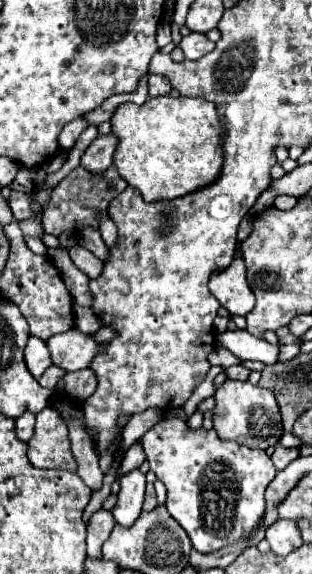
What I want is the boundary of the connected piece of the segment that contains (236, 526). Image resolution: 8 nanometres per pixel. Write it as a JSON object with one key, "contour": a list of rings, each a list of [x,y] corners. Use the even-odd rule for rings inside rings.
{"contour":[[[162,419],[158,421],[144,437],[140,437],[142,445],[134,443],[120,465],[120,473],[128,473],[136,467],[140,467],[146,459],[150,463],[150,469],[156,473],[156,477],[166,485],[166,505],[168,513],[184,527],[188,533],[192,545],[200,553],[212,553],[226,545],[234,545],[234,541],[242,541],[242,537],[252,537],[258,527],[262,525],[262,513],[266,511],[264,501],[264,489],[266,485],[276,477],[276,469],[262,449],[250,449],[244,445],[238,445],[236,441],[224,441],[220,439],[214,429],[212,431],[190,431],[186,421],[182,419]]]}

